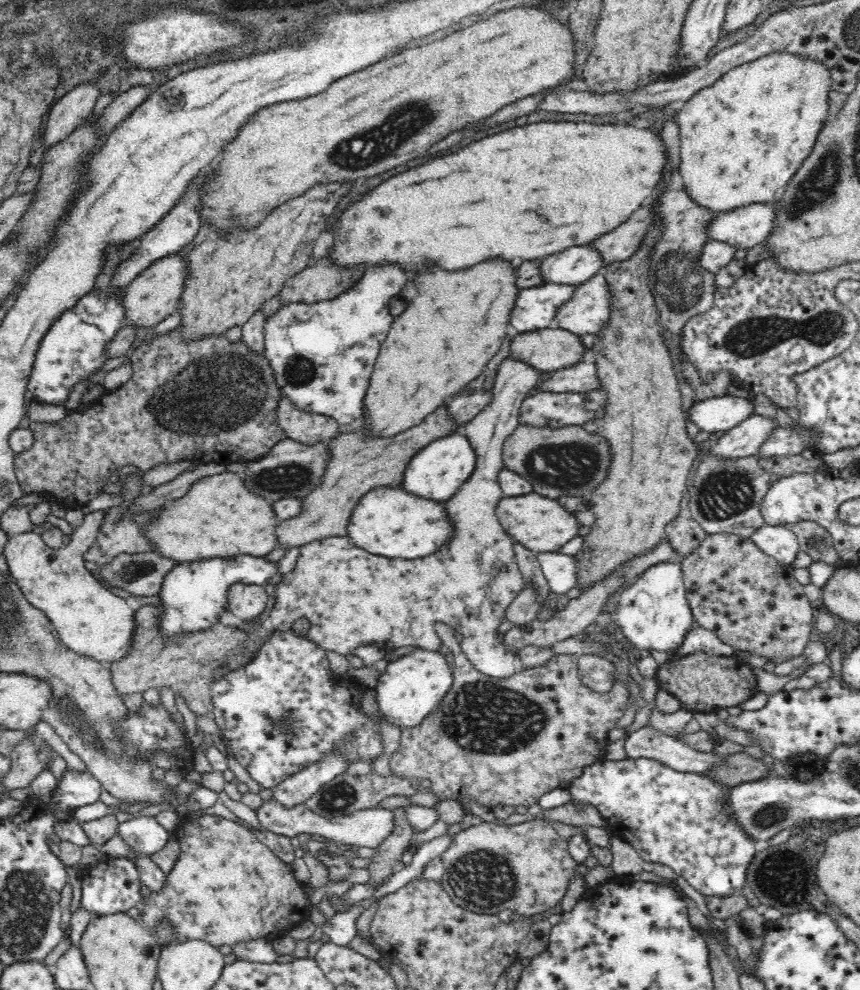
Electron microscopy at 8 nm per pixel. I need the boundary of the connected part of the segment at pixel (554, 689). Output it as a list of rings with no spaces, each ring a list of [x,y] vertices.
[[[435,622],[434,630],[441,639],[444,646],[448,647],[454,656],[454,666],[452,669],[452,686],[446,696],[442,698],[437,708],[426,718],[424,722],[417,727],[401,730],[401,742],[396,751],[389,758],[390,771],[392,775],[406,779],[410,788],[422,792],[431,793],[439,801],[456,800],[467,809],[468,804],[473,801],[478,805],[486,806],[493,810],[497,805],[524,806],[529,808],[532,804],[538,804],[540,797],[554,788],[569,787],[576,776],[582,774],[582,768],[590,766],[591,763],[601,761],[606,754],[608,732],[612,730],[616,723],[625,716],[627,710],[626,702],[628,701],[628,687],[622,681],[612,680],[612,688],[608,692],[596,692],[582,682],[582,677],[578,668],[575,656],[572,654],[558,654],[551,656],[542,666],[530,667],[529,669],[519,669],[507,679],[495,679],[486,676],[484,673],[476,670],[468,657],[464,655],[460,643],[457,642],[455,630],[447,626],[444,622]]]

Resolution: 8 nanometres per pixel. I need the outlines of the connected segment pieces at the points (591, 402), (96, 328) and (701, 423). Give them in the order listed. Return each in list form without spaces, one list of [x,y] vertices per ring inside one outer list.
[[[600,389],[587,393],[531,393],[520,408],[518,424],[530,427],[550,427],[557,429],[570,425],[580,425],[590,418],[602,418],[606,393]]]
[[[134,239],[117,249],[110,249],[105,258],[105,268],[98,275],[96,288],[80,298],[74,308],[64,312],[43,336],[35,354],[34,372],[27,380],[28,392],[32,392],[36,400],[60,404],[68,398],[72,390],[70,386],[78,384],[82,378],[96,378],[96,370],[100,370],[104,364],[106,342],[110,342],[120,327],[126,325],[122,305],[125,290],[118,297],[106,297],[104,290],[110,288],[110,280],[118,264],[130,258],[138,246],[140,239]]]
[[[723,395],[722,397],[696,400],[685,416],[700,431],[714,433],[734,428],[744,422],[753,412],[752,399]]]

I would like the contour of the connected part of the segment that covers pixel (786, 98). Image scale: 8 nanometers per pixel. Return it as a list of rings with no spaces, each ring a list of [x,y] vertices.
[[[780,51],[770,56],[764,56],[756,62],[744,63],[738,68],[730,69],[725,75],[722,75],[713,85],[700,89],[690,101],[685,102],[684,108],[678,112],[678,126],[680,126],[680,176],[684,180],[684,188],[688,192],[688,197],[698,205],[710,210],[712,214],[727,213],[754,203],[773,204],[778,197],[778,190],[784,188],[793,174],[800,168],[804,160],[810,156],[812,148],[816,143],[816,138],[820,129],[825,124],[828,116],[828,92],[830,92],[830,71],[820,65],[818,61],[802,61],[794,53],[784,53]]]

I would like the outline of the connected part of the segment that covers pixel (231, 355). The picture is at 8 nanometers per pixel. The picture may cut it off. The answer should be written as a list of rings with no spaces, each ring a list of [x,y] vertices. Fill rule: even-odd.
[[[176,328],[169,334],[156,337],[153,341],[138,342],[129,354],[128,362],[133,369],[133,374],[126,384],[122,384],[120,388],[112,389],[106,392],[104,396],[99,396],[89,403],[85,404],[84,408],[68,411],[67,415],[58,422],[31,421],[29,429],[34,435],[34,444],[32,448],[28,448],[21,453],[15,453],[14,466],[15,475],[20,483],[22,494],[37,493],[42,498],[47,498],[52,503],[57,503],[68,509],[80,509],[84,504],[94,500],[99,494],[104,491],[106,481],[116,480],[122,472],[126,470],[138,470],[140,472],[153,469],[155,466],[166,463],[177,463],[180,461],[194,461],[201,463],[220,463],[223,465],[232,464],[232,462],[246,463],[250,460],[256,460],[268,454],[268,450],[274,444],[284,440],[286,435],[284,431],[276,424],[276,408],[278,402],[283,397],[280,390],[280,385],[276,383],[274,374],[268,359],[264,355],[258,355],[254,351],[250,351],[246,347],[244,341],[238,343],[229,342],[226,337],[214,335],[196,339],[195,341],[182,341],[180,339],[180,329]]]

